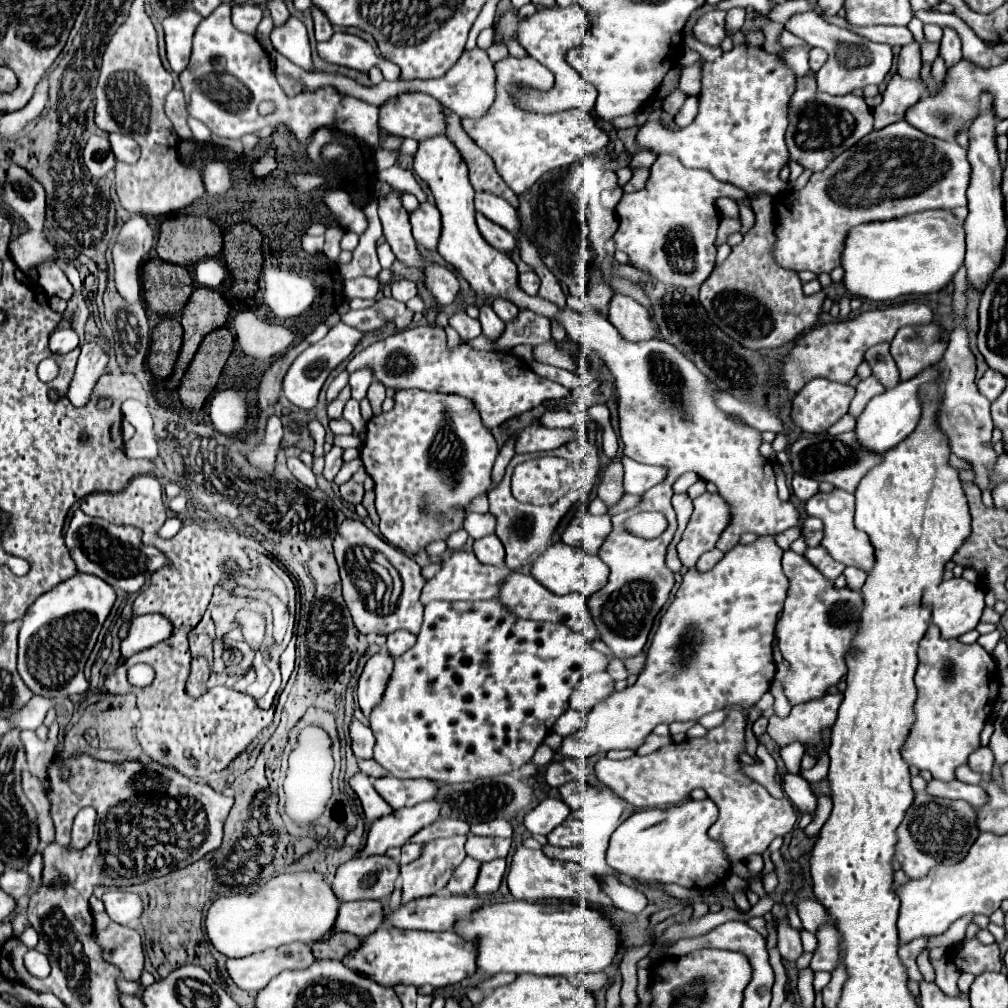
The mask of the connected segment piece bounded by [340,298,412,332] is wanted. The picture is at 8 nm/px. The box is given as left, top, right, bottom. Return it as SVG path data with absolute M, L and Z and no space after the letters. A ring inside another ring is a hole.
M382 298L372 308L356 310L356 312L348 310L348 312L340 314L340 322L348 324L360 332L370 332L370 330L384 326L386 322L394 322L394 318L402 316L402 314L410 314L410 318L412 318L412 312L402 302L396 302L394 298Z

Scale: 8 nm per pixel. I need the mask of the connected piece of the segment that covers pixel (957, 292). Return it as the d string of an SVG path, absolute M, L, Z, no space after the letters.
M960 266L960 270L954 274L952 280L954 292L952 292L952 312L954 312L954 328L950 332L950 342L948 348L944 352L942 362L948 366L948 380L944 384L944 402L938 410L938 422L942 426L942 430L948 434L950 440L950 450L968 460L974 468L976 474L976 484L980 490L990 488L990 470L992 464L996 462L996 452L990 446L990 438L992 438L992 418L990 418L990 402L980 394L978 386L976 386L976 358L970 350L970 340L968 340L968 332L964 328L964 310L966 310L966 268Z

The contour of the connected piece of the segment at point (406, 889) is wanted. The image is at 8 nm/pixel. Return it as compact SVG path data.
M466 836L436 838L432 842L426 842L424 848L422 848L420 858L416 858L414 862L410 862L410 864L400 868L402 902L408 902L408 900L412 900L416 896L432 896L438 890L442 890L448 884L448 880L452 878L452 872L456 870L456 866L466 858L464 844L466 844Z

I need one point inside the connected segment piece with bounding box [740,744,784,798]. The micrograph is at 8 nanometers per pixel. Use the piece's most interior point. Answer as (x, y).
(763, 773)

